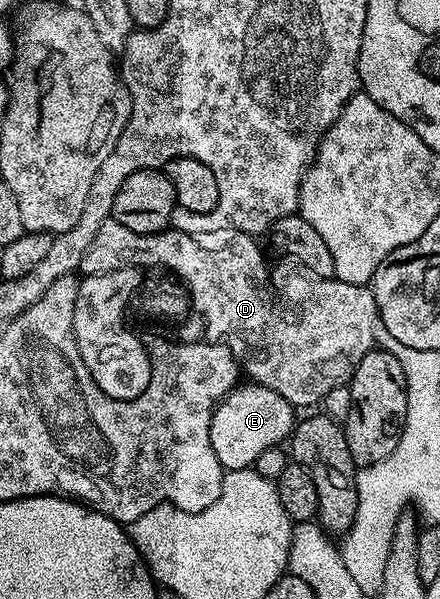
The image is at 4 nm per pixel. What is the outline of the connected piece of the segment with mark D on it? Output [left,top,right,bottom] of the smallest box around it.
[78,217,378,409]

